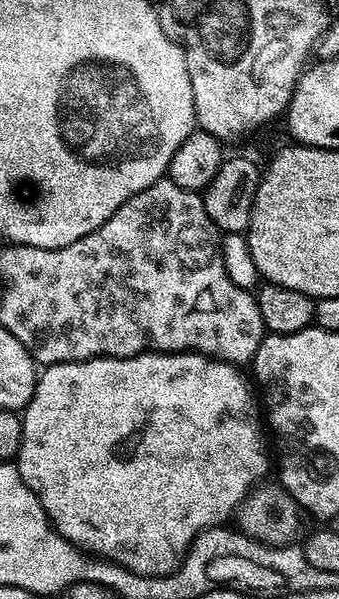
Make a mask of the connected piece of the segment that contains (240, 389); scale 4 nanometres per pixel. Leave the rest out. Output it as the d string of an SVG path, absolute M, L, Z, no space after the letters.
M151 352L131 358L90 358L87 362L61 362L45 367L37 375L34 397L22 414L22 443L18 449L16 465L24 484L28 484L28 488L40 500L50 525L87 555L115 562L125 570L144 576L173 574L181 566L197 534L201 530L225 523L225 518L237 511L255 483L265 479L262 477L266 469L272 466L271 459L270 462L266 459L266 446L262 443L264 426L260 421L259 403L252 393L251 383L246 383L238 374L241 374L239 367L193 352Z

